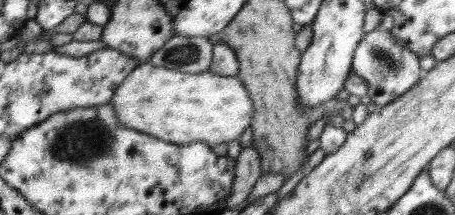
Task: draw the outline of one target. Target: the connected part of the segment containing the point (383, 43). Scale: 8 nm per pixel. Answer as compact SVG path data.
M378 27L365 33L354 51L353 73L367 80L367 94L378 108L386 107L390 102L402 98L411 87L415 87L423 78L424 72L419 67L419 56L410 48L403 47L391 33Z

